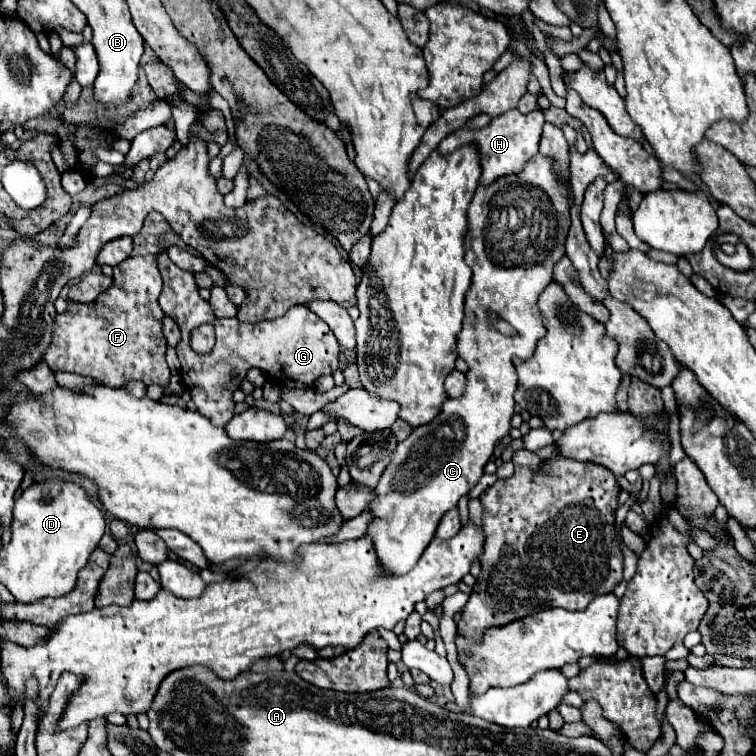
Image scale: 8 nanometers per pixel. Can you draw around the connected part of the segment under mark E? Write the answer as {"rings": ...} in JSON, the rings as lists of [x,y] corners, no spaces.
{"rings":[[[545,461],[545,473],[515,467],[513,477],[497,479],[479,499],[483,505],[485,549],[481,573],[457,625],[461,635],[481,641],[485,627],[505,625],[549,607],[583,611],[593,597],[611,593],[621,583],[623,553],[615,535],[619,485],[613,473],[605,473],[597,465],[581,465],[579,461]]]}

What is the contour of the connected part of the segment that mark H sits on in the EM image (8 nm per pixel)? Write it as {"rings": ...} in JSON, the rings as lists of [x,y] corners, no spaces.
{"rings":[[[517,109],[507,111],[495,119],[483,129],[471,129],[471,127],[461,127],[459,131],[451,133],[441,141],[437,147],[439,153],[451,153],[453,149],[461,145],[475,145],[479,151],[479,161],[481,161],[481,185],[491,185],[491,181],[497,181],[497,177],[505,175],[517,175],[525,167],[525,163],[539,153],[539,139],[541,139],[541,129],[543,129],[543,113],[539,109],[523,115]]]}

